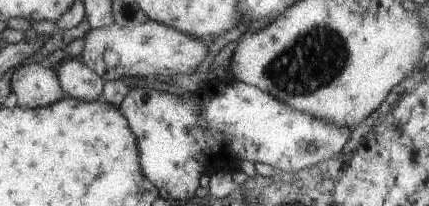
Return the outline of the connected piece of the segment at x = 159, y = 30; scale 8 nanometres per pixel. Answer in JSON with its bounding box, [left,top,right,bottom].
[79,19,209,81]

